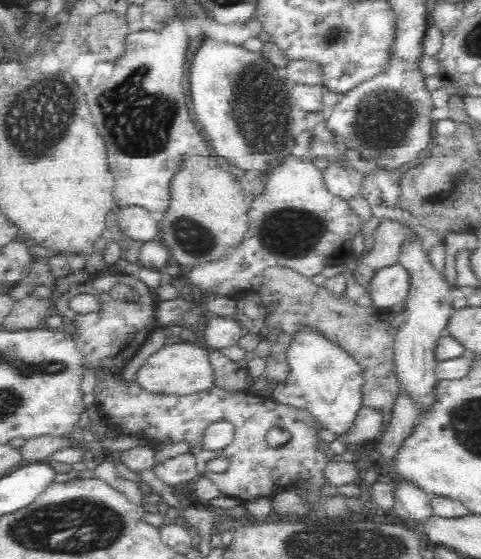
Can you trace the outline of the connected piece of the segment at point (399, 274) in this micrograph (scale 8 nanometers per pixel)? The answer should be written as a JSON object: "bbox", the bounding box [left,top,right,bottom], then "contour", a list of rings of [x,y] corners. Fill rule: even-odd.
{"bbox":[369,263,410,307],"contour":[[[402,263],[376,272],[369,292],[376,307],[389,307],[406,301],[410,292],[410,271]]]}

